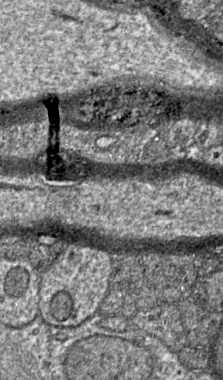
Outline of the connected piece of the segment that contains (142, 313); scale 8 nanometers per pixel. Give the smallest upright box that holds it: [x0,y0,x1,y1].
[130,303,187,352]

